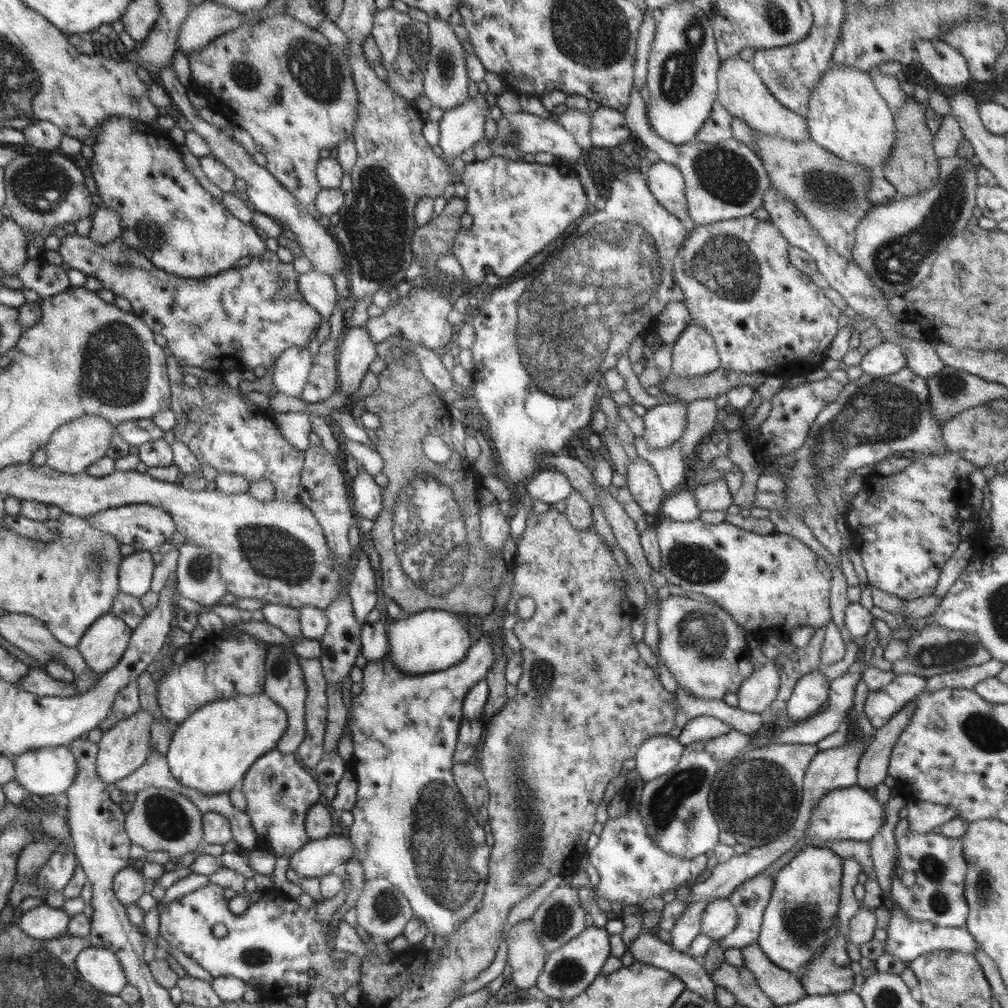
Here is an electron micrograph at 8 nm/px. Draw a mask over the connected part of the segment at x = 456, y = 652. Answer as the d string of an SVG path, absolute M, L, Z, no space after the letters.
M427 609L407 617L399 617L390 625L388 640L390 641L390 650L387 654L395 664L395 667L406 674L416 673L433 673L438 670L446 670L450 666L454 666L467 655L470 650L470 634L466 623L460 620L461 615L448 612L446 610Z

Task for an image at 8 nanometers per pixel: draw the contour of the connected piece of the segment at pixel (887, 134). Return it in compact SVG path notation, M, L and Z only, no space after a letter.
M831 66L822 75L811 94L805 120L816 144L846 162L870 170L885 166L897 141L894 113L876 90L870 75L854 67Z

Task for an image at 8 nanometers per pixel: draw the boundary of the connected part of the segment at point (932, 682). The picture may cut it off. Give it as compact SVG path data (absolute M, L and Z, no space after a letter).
M991 658L988 662L980 664L980 666L968 666L964 670L930 676L923 692L940 690L944 687L973 689L979 682L998 676L998 673L1006 665L1007 662Z

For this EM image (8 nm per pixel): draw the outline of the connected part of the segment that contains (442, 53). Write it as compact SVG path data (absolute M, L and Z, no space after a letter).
M429 19L430 55L426 63L423 96L427 96L432 105L445 110L456 108L468 99L468 86L470 78L466 70L466 51L461 46L459 38L450 28L449 21L442 19Z

